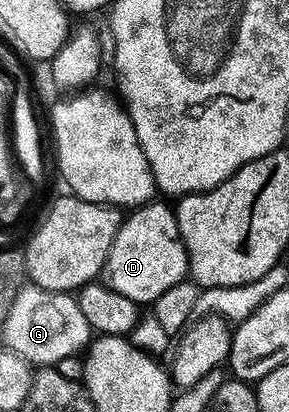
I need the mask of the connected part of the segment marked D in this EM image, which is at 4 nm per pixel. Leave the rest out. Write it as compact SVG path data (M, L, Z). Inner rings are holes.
M150 202L132 209L122 219L105 260L103 282L115 294L131 298L138 306L152 305L165 290L189 276L189 255L179 234L177 213L165 204Z

